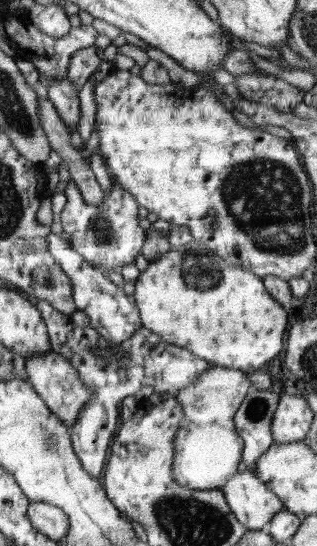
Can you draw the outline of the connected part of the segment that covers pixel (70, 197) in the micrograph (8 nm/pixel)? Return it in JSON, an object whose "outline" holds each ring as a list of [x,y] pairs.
{"outline":[[[71,181],[66,186],[65,195],[67,201],[60,217],[62,229],[70,235],[71,246],[84,257],[84,261],[105,274],[121,271],[124,265],[136,261],[146,242],[146,231],[140,226],[139,205],[130,190],[122,187],[120,182],[113,182],[110,195],[105,194],[100,206],[87,204],[76,182]]]}

